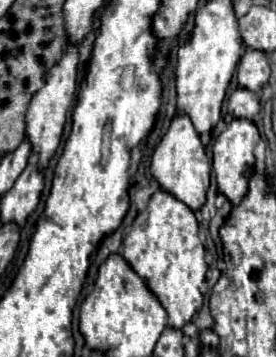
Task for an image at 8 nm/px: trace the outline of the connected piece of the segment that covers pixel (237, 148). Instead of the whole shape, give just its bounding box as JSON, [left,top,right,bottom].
[212,119,260,205]

